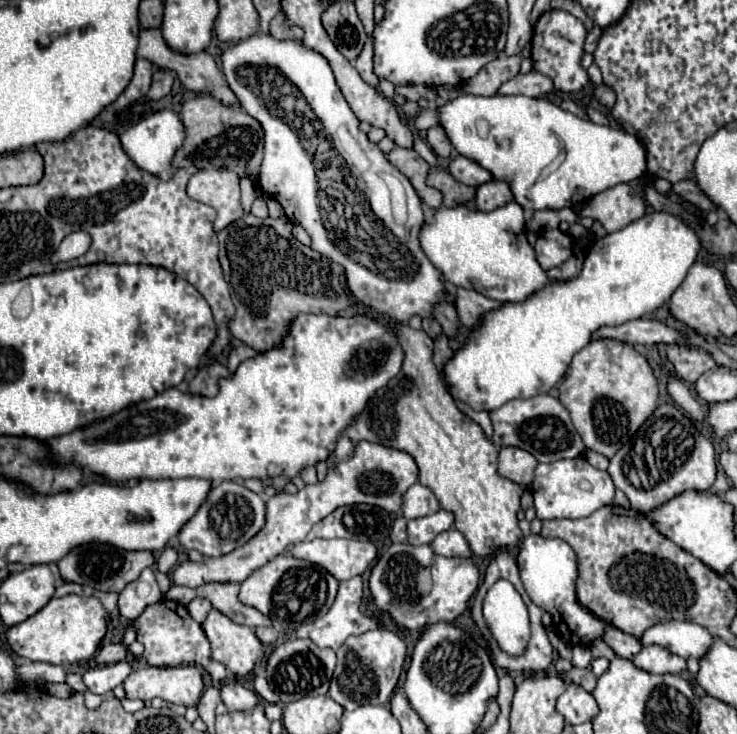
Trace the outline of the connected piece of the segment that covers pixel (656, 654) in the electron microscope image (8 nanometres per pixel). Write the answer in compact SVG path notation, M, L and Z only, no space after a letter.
M644 646L638 656L634 658L634 664L638 664L638 668L648 670L652 674L680 674L686 670L686 660L672 654L670 650L662 648L662 646Z

